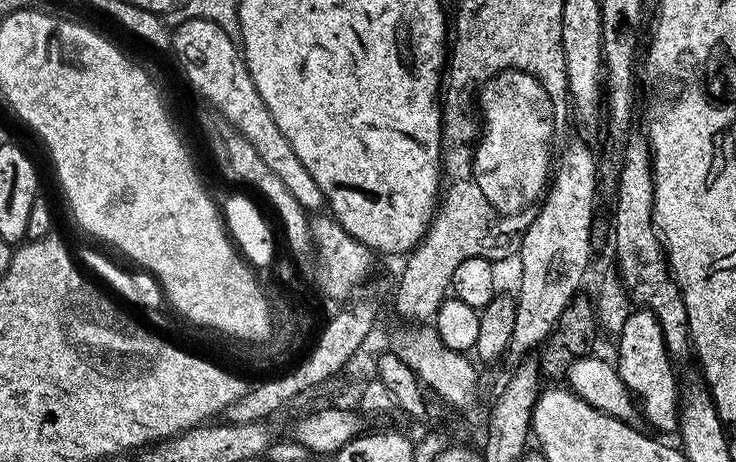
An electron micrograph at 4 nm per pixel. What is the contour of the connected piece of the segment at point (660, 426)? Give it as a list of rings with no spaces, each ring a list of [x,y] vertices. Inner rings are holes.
[[[633,307],[626,323],[618,334],[614,367],[628,391],[638,401],[639,411],[648,419],[652,428],[660,432],[675,433],[680,427],[682,392],[676,389],[676,372],[672,369],[673,357],[669,356],[658,318],[649,308]]]

